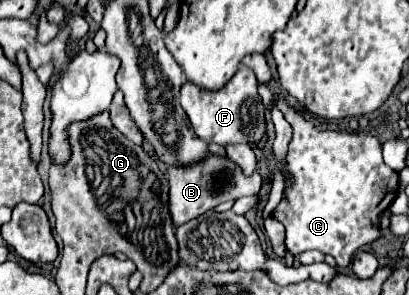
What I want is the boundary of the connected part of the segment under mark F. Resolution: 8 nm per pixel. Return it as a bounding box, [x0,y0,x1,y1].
[181,66,265,148]

